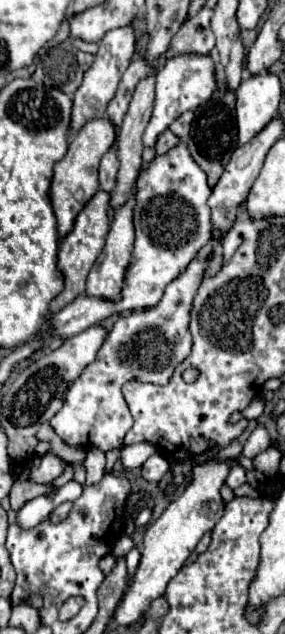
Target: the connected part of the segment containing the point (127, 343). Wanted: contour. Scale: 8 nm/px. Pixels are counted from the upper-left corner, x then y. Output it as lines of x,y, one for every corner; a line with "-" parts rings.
212,240
208,246
204,246
204,250
200,250
196,262
192,262
192,266
188,266
180,278
168,284
164,298
154,308
122,316
108,332
96,360
86,366
80,378
70,386
62,410
50,420
56,434
66,444
90,444
104,452
124,446
124,434
132,428
132,414
122,396
122,384
128,380
164,384
172,376
172,370
190,354
190,308
202,282
202,274
208,268
208,262
204,262
204,254
208,254
208,250
212,250

